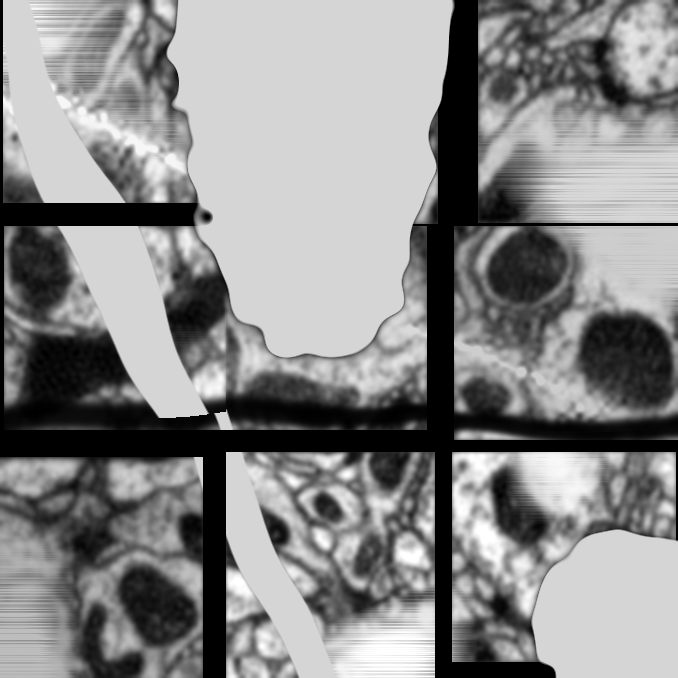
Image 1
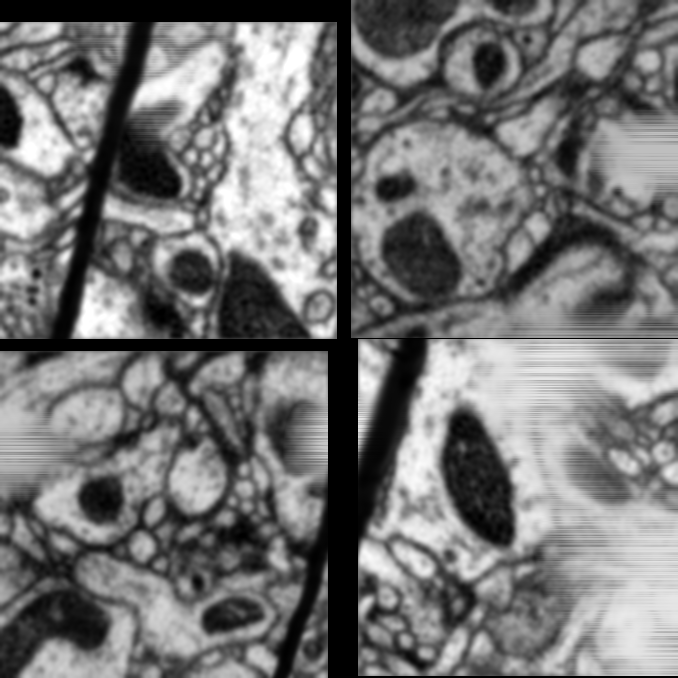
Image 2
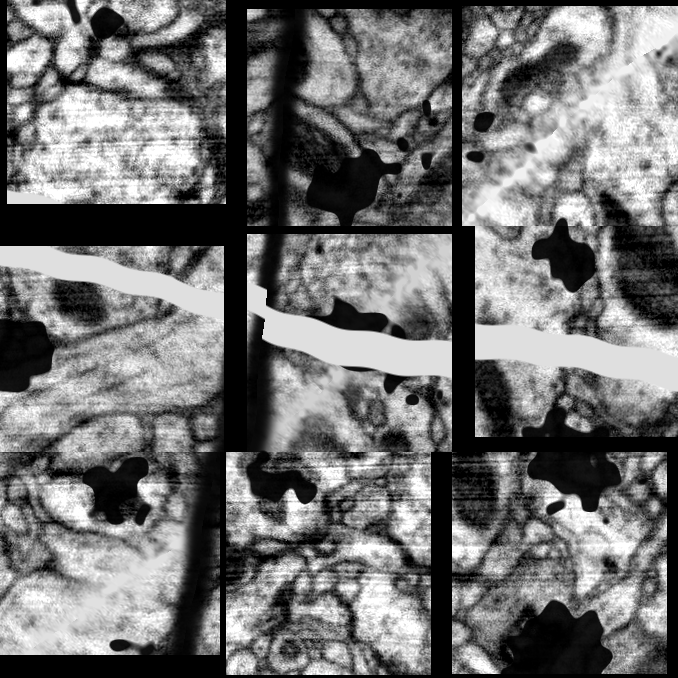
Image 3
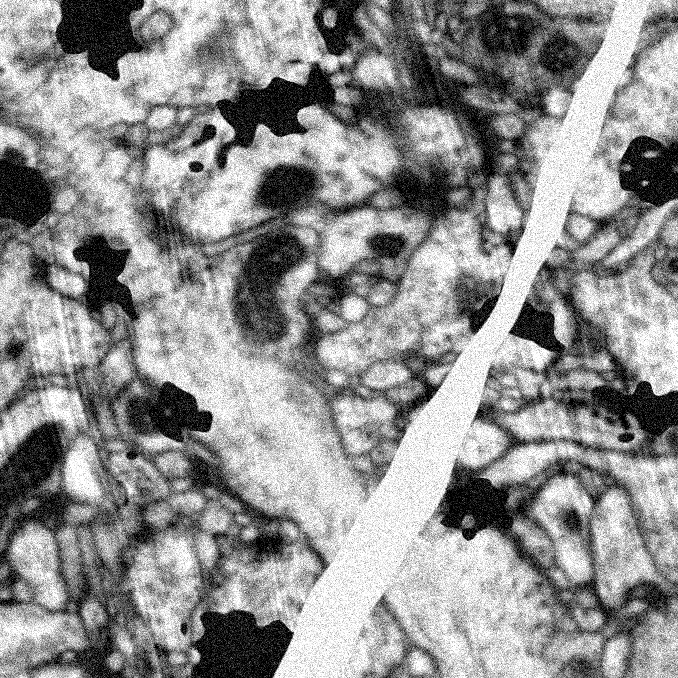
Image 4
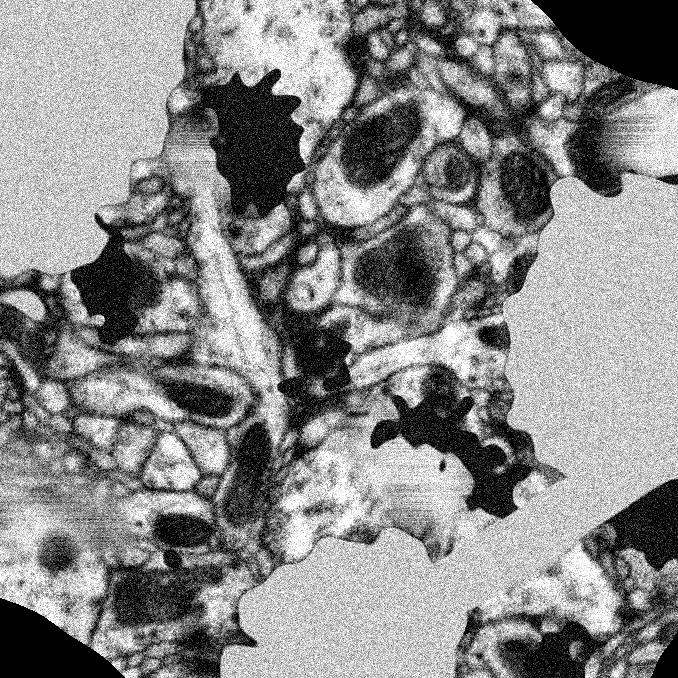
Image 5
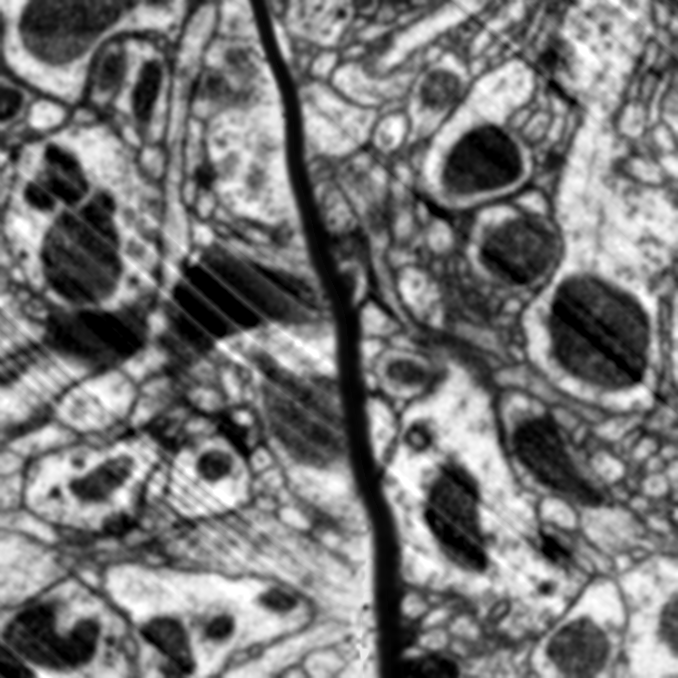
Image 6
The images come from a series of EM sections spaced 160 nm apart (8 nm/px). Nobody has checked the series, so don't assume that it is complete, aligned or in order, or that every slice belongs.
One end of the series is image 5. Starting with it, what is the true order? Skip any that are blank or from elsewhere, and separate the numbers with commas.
5, 1, 6, 2, 3, 4

